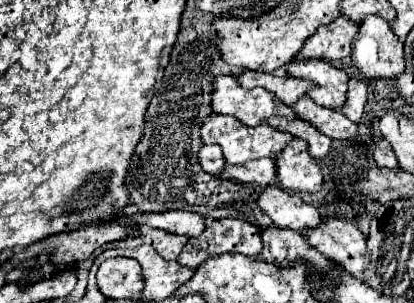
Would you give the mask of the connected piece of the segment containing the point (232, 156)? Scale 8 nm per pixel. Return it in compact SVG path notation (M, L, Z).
M211 115L211 119L205 119L205 123L201 125L199 135L201 135L203 143L221 145L225 161L231 165L241 165L245 161L253 161L253 159L261 159L261 157L275 157L289 143L289 139L293 139L293 135L289 135L285 131L277 131L269 125L247 127L229 115Z

